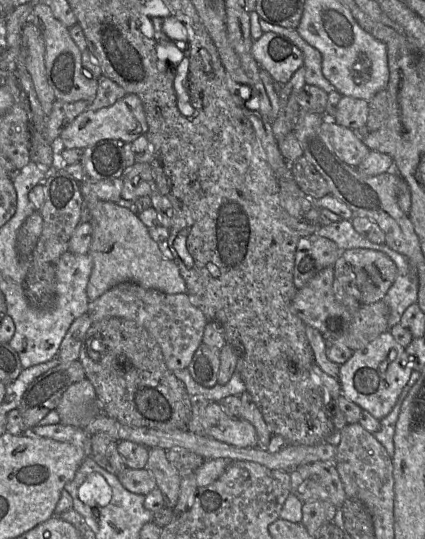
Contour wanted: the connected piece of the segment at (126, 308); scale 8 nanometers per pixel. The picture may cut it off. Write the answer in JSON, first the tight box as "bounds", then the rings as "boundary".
{"bounds":[87,282,208,372],"boundary":[[[121,282],[99,298],[89,301],[87,313],[92,322],[120,317],[143,326],[159,344],[165,363],[172,372],[188,368],[195,351],[203,343],[203,333],[208,322],[187,293],[166,294],[156,289],[144,288],[134,282]]]}

